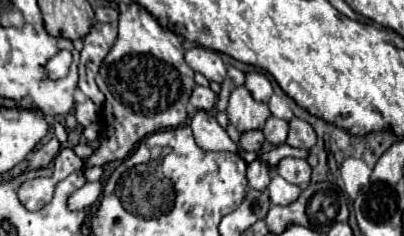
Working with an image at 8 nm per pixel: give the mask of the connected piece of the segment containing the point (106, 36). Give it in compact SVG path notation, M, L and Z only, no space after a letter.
M94 22L90 32L84 36L84 50L80 52L80 66L78 66L78 90L84 92L96 106L102 106L104 94L98 90L94 78L100 70L102 60L110 52L116 40L116 28L112 24Z

